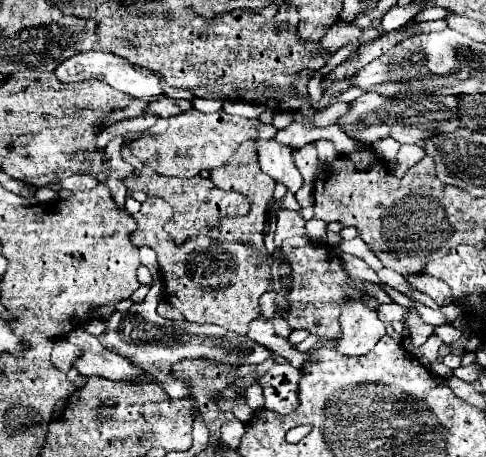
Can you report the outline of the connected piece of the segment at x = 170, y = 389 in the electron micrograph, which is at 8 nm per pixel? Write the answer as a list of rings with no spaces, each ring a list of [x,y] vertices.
[[[154,280],[148,296],[141,303],[133,304],[126,312],[116,311],[108,318],[108,326],[104,334],[98,336],[101,344],[119,354],[134,360],[140,368],[144,368],[150,376],[156,378],[158,386],[170,396],[170,398],[188,398],[190,391],[186,384],[182,384],[178,378],[172,376],[172,364],[186,356],[196,356],[196,358],[208,358],[216,362],[226,362],[230,366],[248,366],[248,364],[262,364],[266,358],[270,358],[270,352],[252,342],[246,336],[234,336],[232,332],[226,332],[224,328],[212,326],[212,324],[190,324],[186,320],[166,320],[158,316],[156,304],[160,302],[162,294],[162,280]]]

